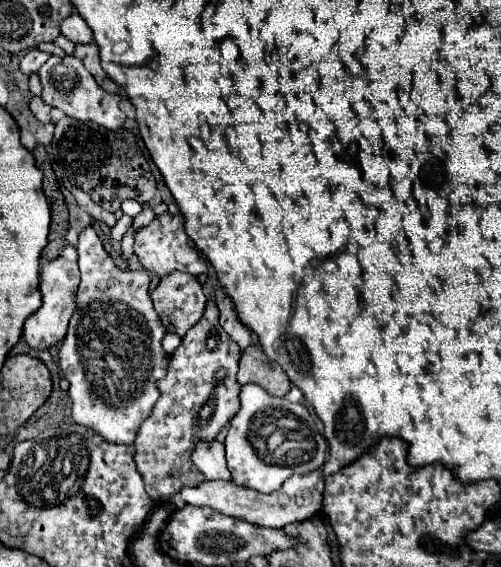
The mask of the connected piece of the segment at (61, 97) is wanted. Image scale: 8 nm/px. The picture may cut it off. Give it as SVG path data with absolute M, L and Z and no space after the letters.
M51 56L39 70L41 76L41 98L45 104L63 110L67 116L83 120L83 122L95 122L105 126L107 130L119 130L123 128L127 116L125 112L119 108L121 96L119 94L109 94L103 88L99 88L99 84L95 82L95 78L91 76L91 72L87 72L87 68L83 66L83 62L77 56Z

